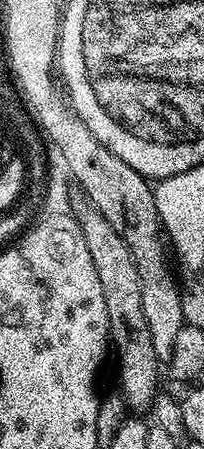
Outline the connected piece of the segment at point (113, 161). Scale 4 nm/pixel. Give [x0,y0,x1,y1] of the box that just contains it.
[19,63,185,364]

